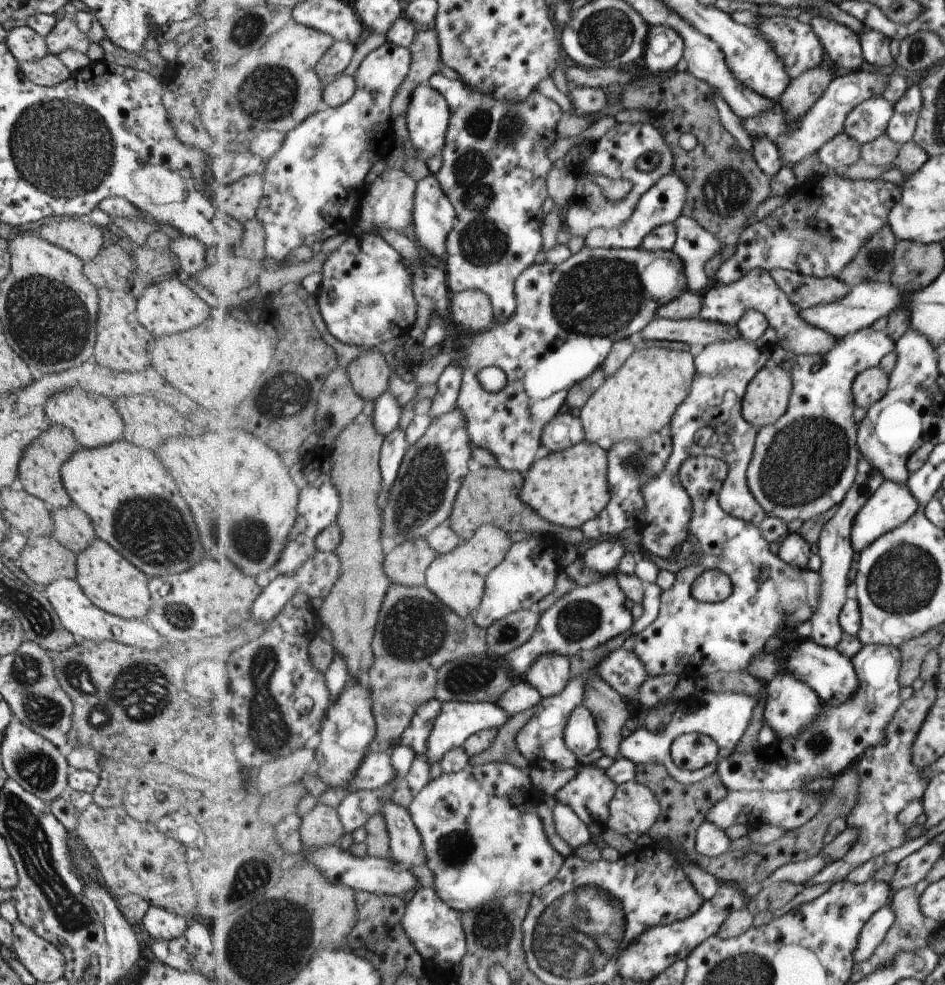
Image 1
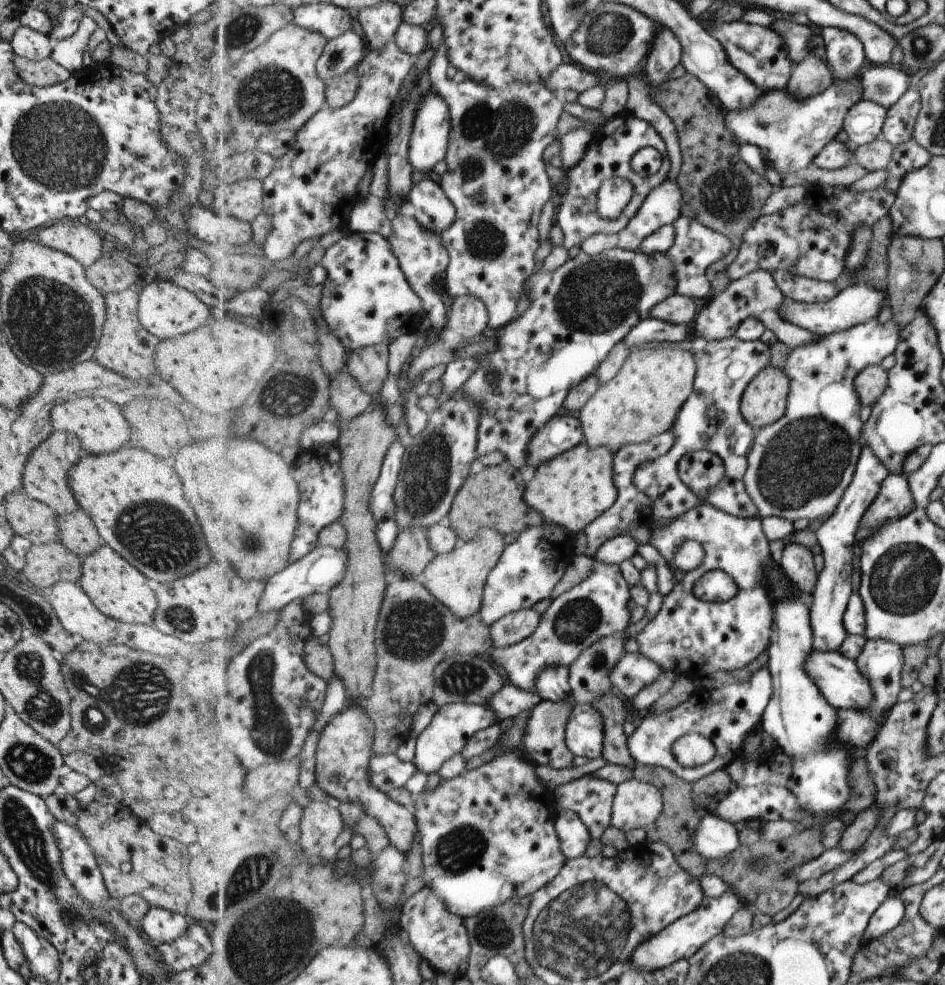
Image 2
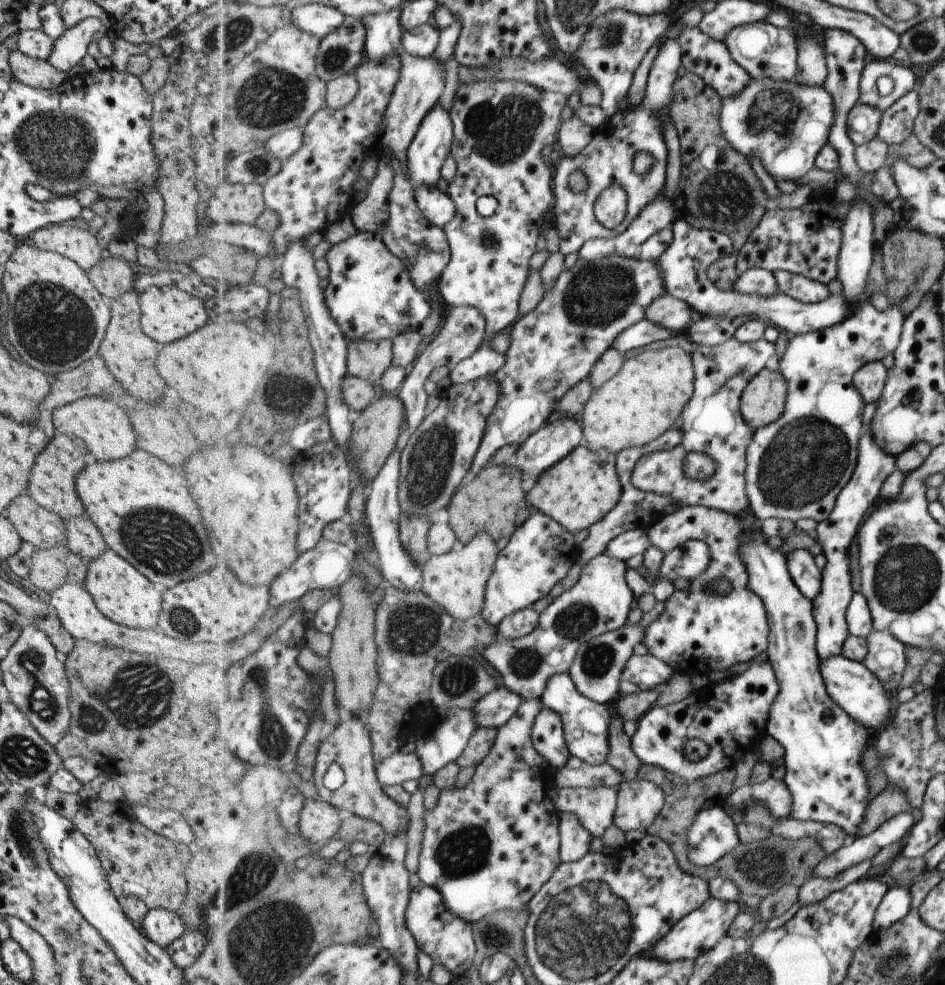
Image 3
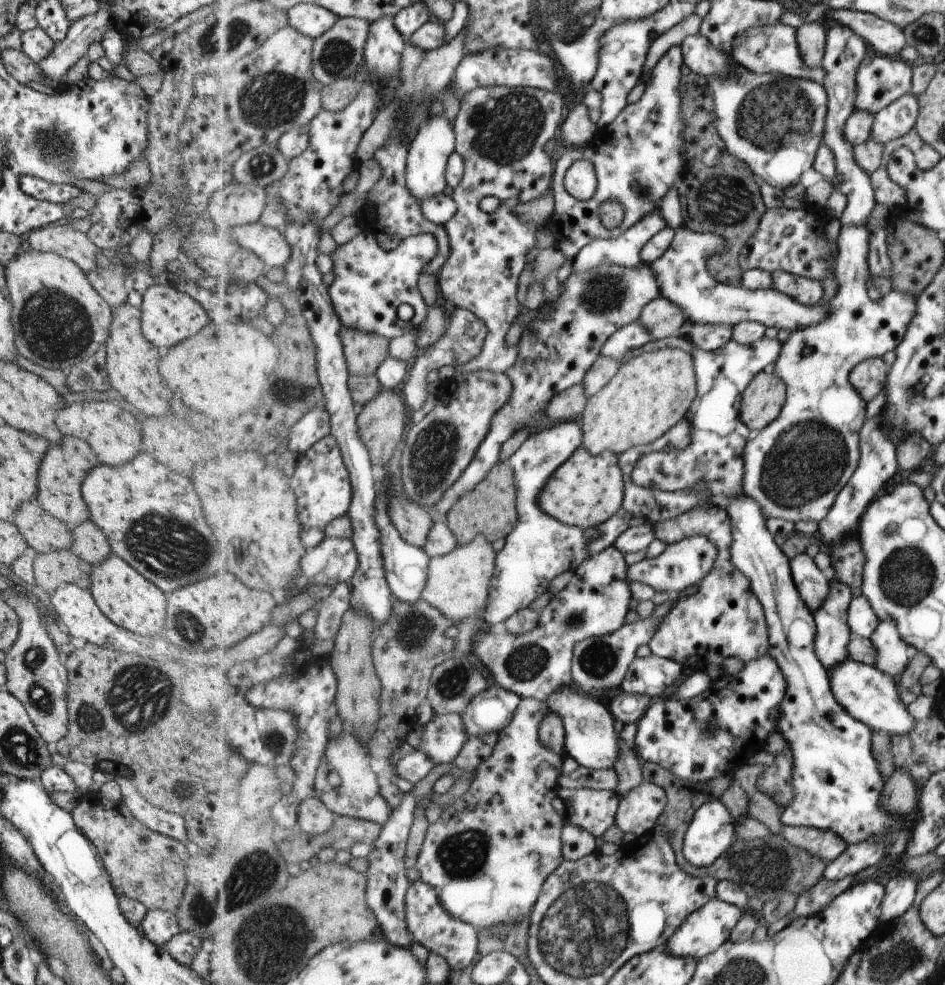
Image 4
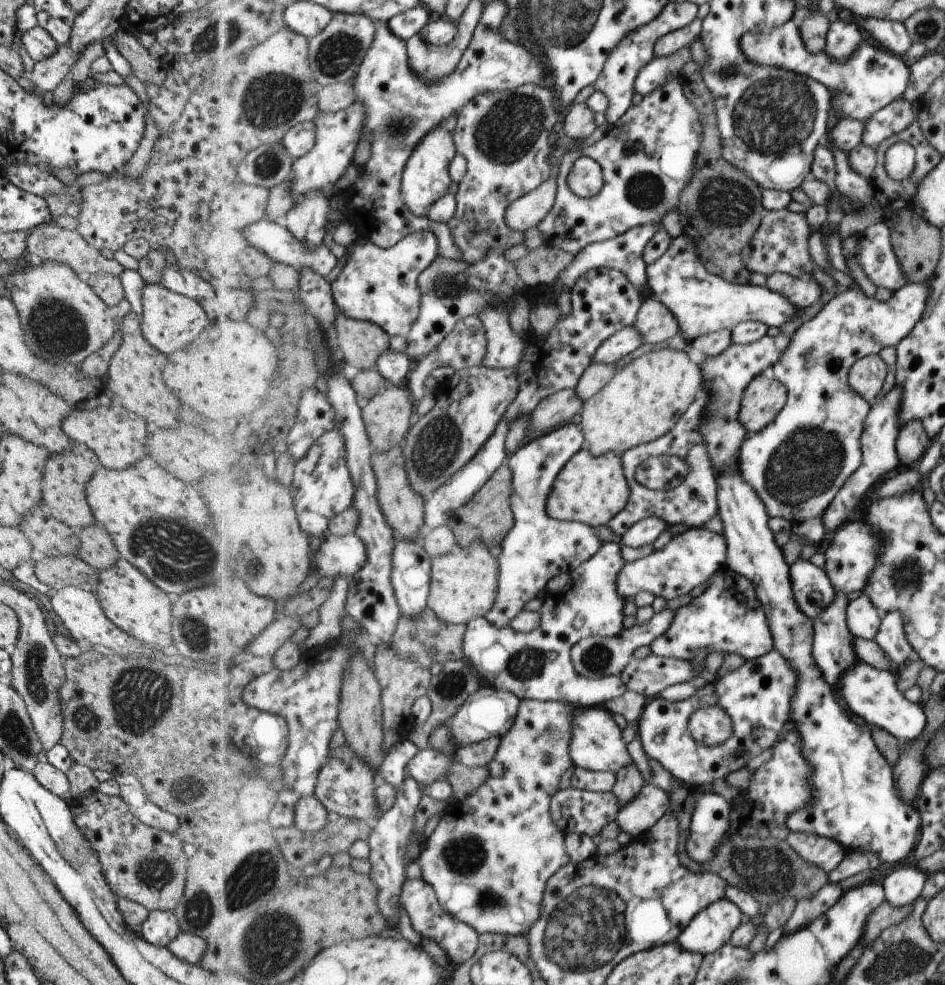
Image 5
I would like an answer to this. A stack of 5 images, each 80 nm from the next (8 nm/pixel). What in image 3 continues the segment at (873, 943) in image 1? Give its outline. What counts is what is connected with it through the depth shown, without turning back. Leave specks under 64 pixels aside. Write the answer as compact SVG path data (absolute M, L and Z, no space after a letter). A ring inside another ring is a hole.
M889 886L888 892L885 892L884 899L881 900L880 908L876 911L874 931L881 928L887 930L894 923L904 919L912 906L911 902L912 894L909 893L909 887Z

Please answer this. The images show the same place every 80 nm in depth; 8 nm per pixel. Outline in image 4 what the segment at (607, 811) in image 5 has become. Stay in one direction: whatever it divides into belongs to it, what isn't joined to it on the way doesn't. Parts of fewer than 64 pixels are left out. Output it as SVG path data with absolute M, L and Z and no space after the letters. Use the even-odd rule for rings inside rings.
M560 788L554 799L554 808L563 817L564 824L579 826L593 836L604 837L616 824L621 796L616 790Z

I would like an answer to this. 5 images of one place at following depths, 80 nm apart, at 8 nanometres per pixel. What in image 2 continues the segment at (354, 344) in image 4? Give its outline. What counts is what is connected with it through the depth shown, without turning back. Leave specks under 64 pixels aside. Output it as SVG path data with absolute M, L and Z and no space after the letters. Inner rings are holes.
M390 344L357 348L348 358L347 371L365 387L365 392L379 395L389 377Z

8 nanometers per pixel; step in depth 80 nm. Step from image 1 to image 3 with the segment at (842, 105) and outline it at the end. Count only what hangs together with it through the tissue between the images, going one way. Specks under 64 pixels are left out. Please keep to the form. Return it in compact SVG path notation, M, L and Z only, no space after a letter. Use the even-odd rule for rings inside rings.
M755 80L737 96L723 99L721 130L729 144L750 160L761 160L775 181L798 182L829 143L836 106L825 87L799 85L795 81Z

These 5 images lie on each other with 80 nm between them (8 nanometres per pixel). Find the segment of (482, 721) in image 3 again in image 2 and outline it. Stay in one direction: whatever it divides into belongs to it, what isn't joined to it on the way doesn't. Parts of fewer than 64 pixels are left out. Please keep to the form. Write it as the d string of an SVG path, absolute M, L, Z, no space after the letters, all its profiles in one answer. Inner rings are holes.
M507 685L501 688L489 702L487 706L493 708L493 712L497 714L500 722L506 718L515 718L521 712L527 710L533 711L540 703L542 698L539 693L529 692L529 690L521 690L514 685Z

